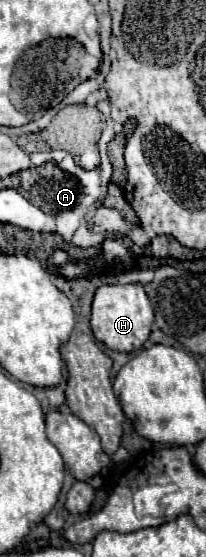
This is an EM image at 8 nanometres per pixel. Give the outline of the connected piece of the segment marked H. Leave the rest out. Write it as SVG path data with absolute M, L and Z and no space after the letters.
M106 284L100 286L92 302L90 328L98 342L116 352L136 352L144 346L154 324L154 310L142 284Z

